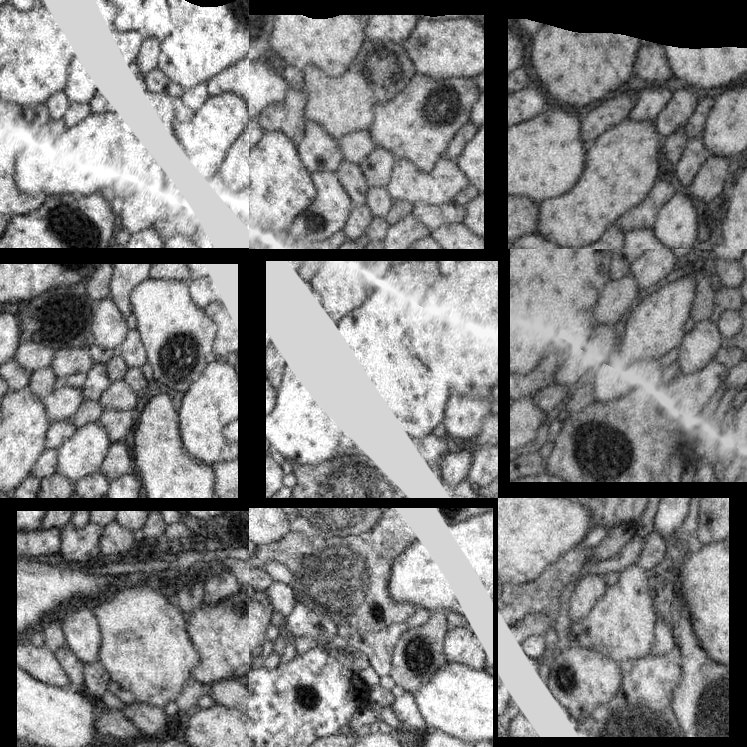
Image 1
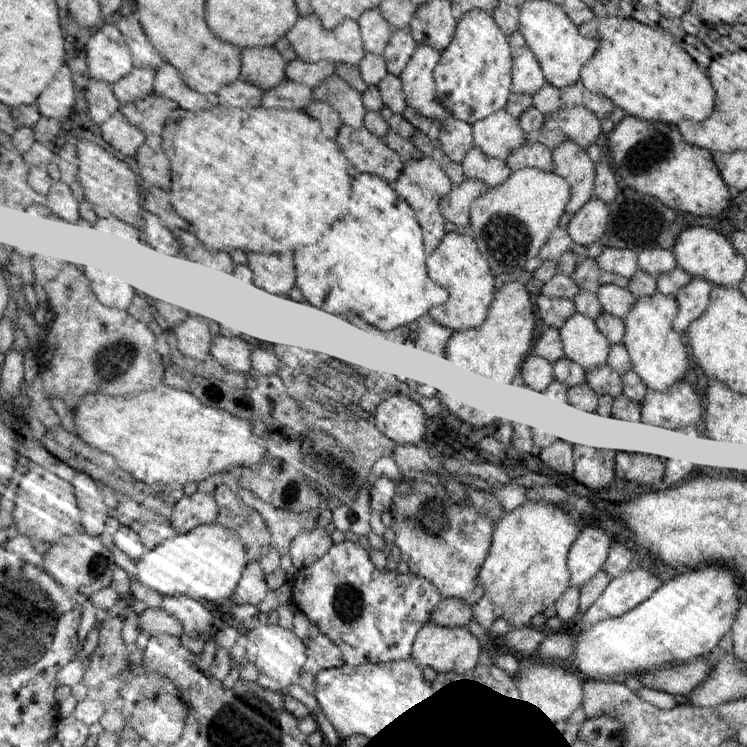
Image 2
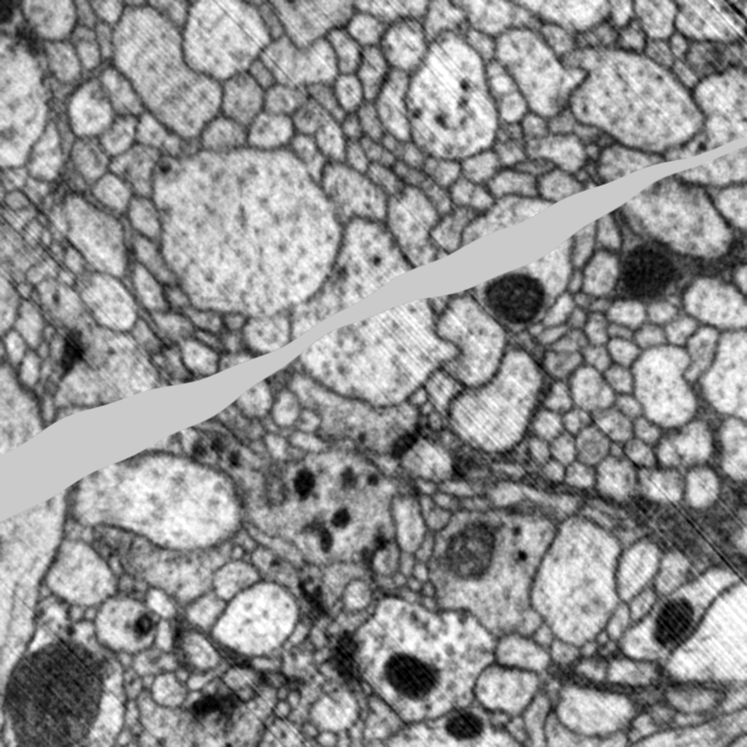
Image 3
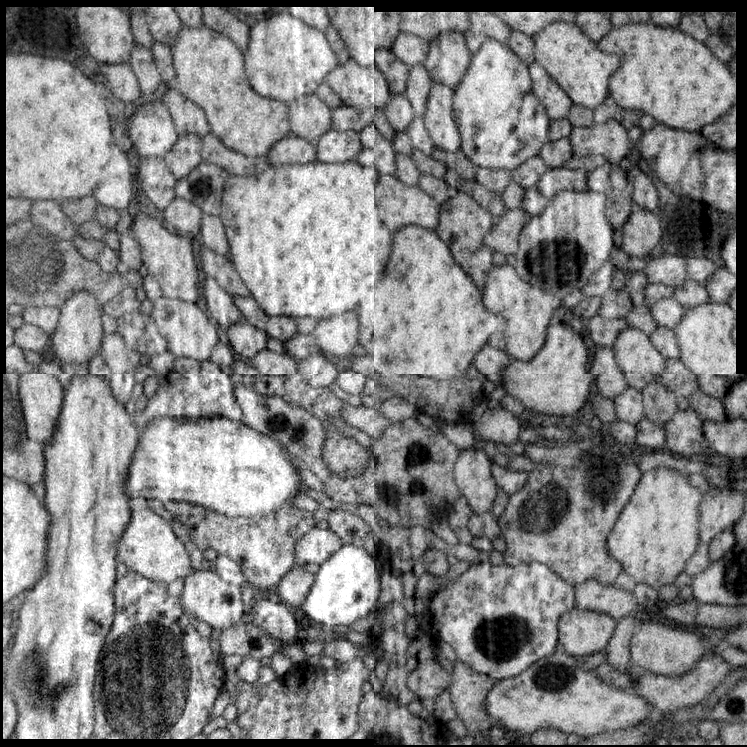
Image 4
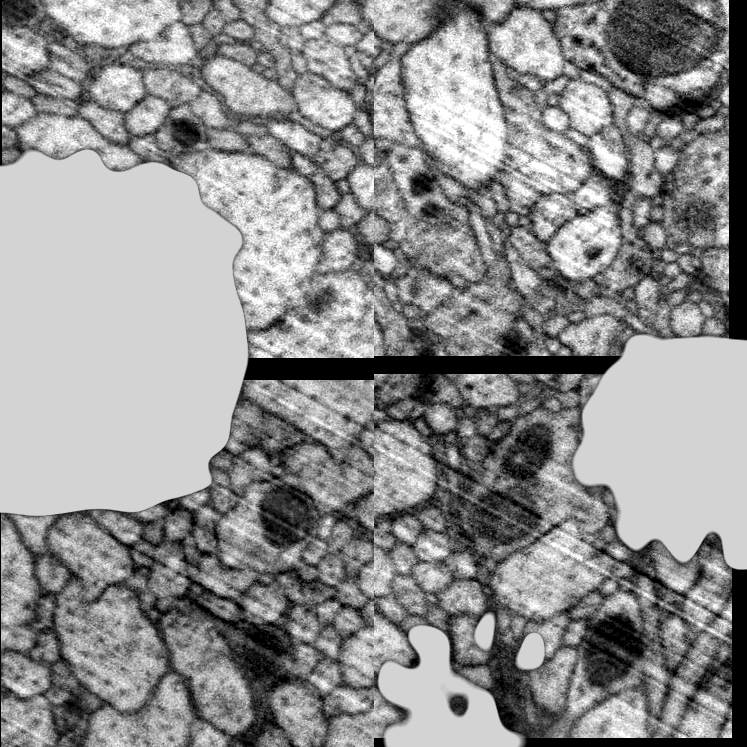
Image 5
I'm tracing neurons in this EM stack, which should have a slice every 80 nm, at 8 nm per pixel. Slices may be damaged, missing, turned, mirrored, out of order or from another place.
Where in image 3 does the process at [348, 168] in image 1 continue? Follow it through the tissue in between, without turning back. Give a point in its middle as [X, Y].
[374, 67]

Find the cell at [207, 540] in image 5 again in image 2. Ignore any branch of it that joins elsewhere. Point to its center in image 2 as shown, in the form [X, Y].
[537, 156]

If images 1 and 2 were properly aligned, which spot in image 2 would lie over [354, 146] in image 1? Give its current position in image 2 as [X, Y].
[405, 17]

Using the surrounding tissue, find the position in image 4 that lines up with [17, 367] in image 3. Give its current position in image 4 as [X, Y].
[105, 391]

